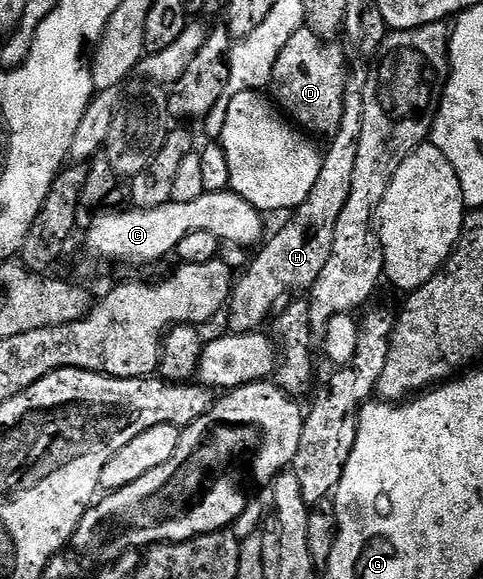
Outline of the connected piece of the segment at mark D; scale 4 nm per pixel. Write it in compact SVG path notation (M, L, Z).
M302 28L294 32L294 36L286 40L282 52L278 52L278 60L272 69L271 97L299 129L317 139L330 140L342 128L348 69L345 47L339 41L322 39L315 31Z

